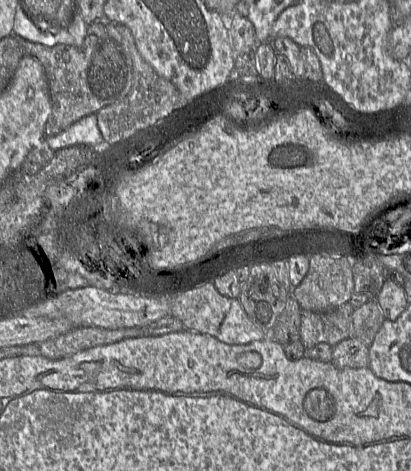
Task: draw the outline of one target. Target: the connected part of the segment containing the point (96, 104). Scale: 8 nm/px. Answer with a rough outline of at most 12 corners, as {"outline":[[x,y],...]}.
{"outline":[[89,24],[81,45],[18,38],[44,68],[55,136],[129,91],[129,57]]}

